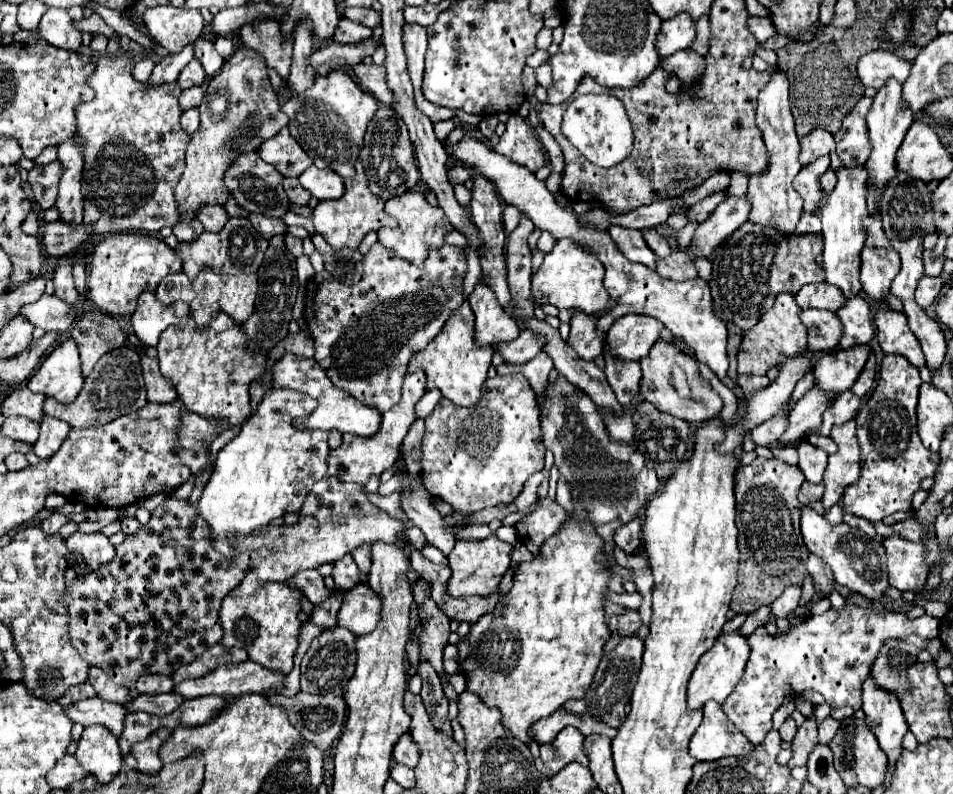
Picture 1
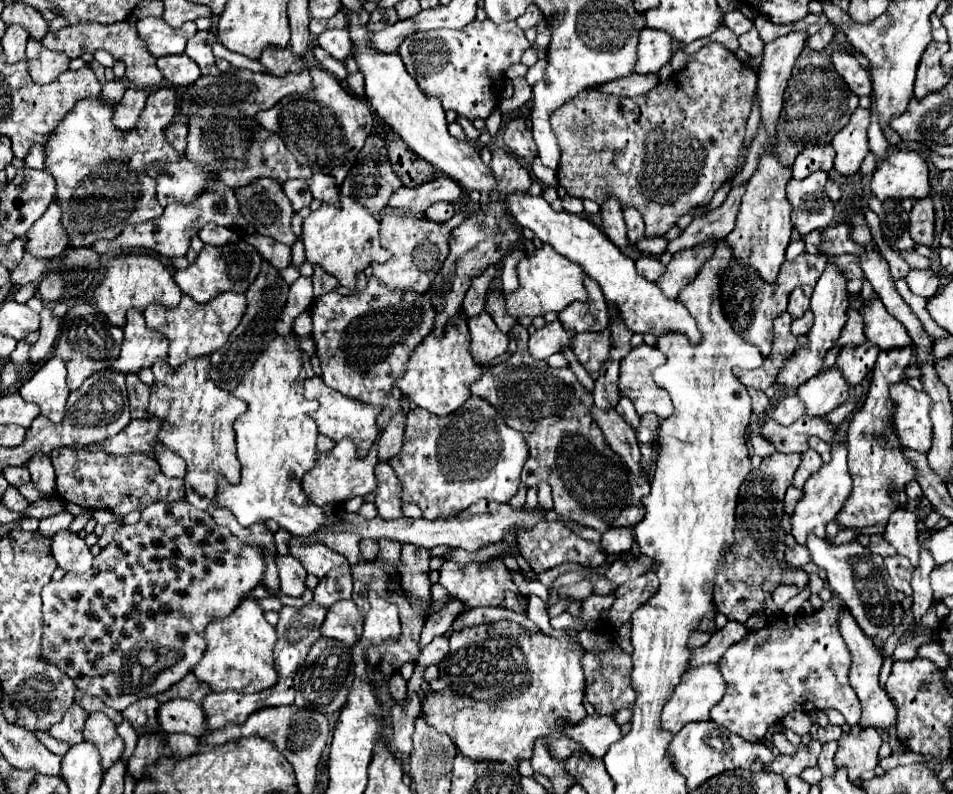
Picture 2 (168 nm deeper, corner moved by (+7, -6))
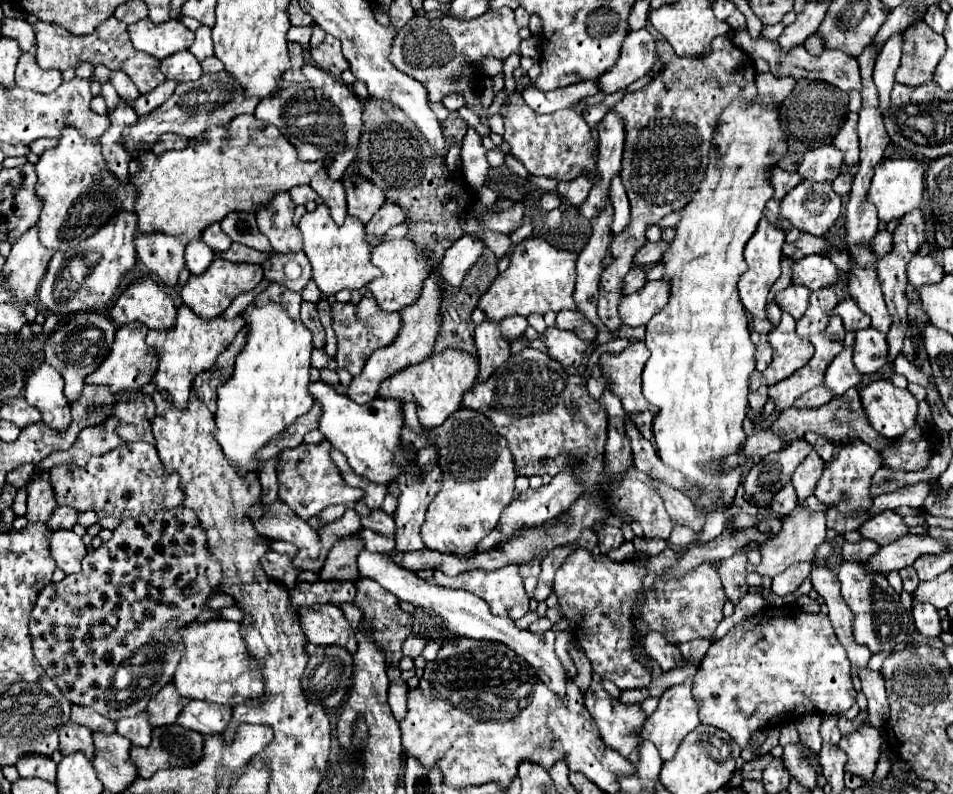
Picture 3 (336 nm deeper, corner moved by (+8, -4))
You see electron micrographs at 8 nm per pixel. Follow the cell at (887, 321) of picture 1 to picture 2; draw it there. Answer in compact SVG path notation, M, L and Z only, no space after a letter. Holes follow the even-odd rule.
M875 298L871 304L865 304L859 312L865 322L865 336L877 348L885 352L897 348L913 348L913 340L909 338L907 328L883 308L879 298Z

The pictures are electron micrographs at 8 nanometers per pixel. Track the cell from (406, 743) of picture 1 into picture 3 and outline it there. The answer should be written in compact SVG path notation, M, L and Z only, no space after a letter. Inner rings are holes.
M402 678L390 682L390 692L388 692L388 702L392 708L392 714L396 716L396 720L402 720L406 716L406 694L408 694L408 686Z

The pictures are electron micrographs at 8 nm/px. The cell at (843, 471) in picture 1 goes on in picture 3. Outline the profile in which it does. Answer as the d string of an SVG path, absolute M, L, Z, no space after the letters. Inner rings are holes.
M800 510L794 512L792 516L788 516L782 524L782 530L778 532L778 536L768 538L764 544L758 546L758 552L762 556L760 564L754 566L754 570L758 574L766 574L770 578L774 578L776 574L784 572L788 566L796 564L796 562L812 562L816 548L826 540L826 514L824 512L812 512L812 510Z

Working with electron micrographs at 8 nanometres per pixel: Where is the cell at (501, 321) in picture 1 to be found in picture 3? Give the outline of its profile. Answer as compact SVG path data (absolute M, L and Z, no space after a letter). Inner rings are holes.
M490 320L476 326L474 340L478 346L478 362L480 362L478 382L486 382L510 358L510 342L502 338L500 326Z

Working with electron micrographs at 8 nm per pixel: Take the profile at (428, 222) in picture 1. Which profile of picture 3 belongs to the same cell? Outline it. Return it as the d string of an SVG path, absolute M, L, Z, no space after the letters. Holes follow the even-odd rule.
M408 236L400 238L400 240L390 240L390 242L384 242L380 246L376 246L372 250L372 264L378 266L382 270L382 276L372 280L368 286L364 286L360 290L360 294L372 294L372 298L376 300L376 304L386 310L386 312L400 312L404 306L408 304L414 304L420 296L420 290L422 290L422 284L424 280L428 278L428 272L432 268L432 262L428 262L426 256L422 256L414 244L410 242Z

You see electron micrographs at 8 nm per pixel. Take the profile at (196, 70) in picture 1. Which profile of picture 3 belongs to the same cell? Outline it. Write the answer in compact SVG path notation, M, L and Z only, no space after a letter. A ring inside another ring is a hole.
M176 52L160 62L160 70L166 78L176 82L194 82L202 76L200 62L190 52Z

